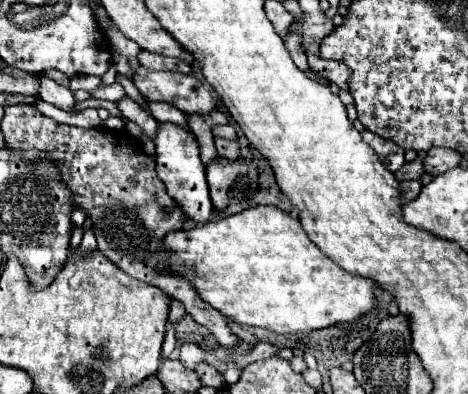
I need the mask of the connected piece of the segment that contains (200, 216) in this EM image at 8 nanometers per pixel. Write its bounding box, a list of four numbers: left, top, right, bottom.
[154,122,214,224]

